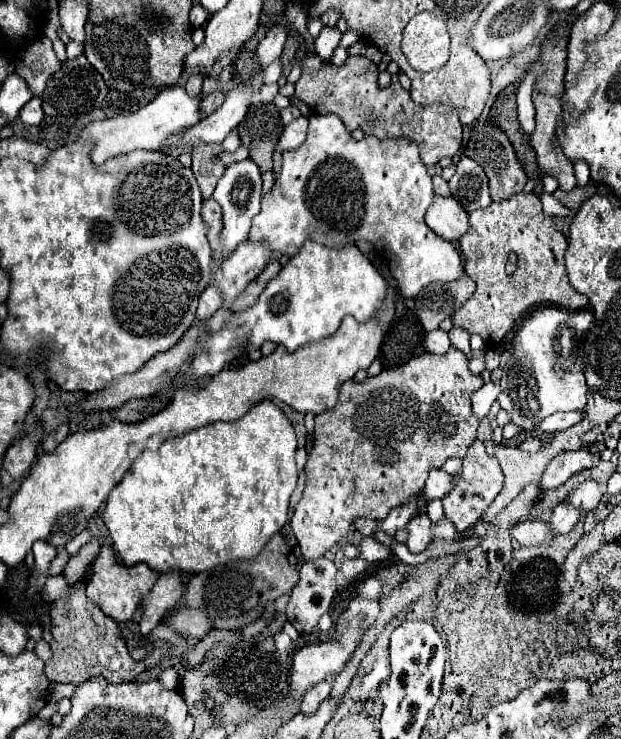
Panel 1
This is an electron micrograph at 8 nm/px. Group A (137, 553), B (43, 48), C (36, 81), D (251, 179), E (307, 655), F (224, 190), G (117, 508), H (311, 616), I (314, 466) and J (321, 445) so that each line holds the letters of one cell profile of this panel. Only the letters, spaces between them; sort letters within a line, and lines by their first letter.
A G
B C
D F
E
H
I J

